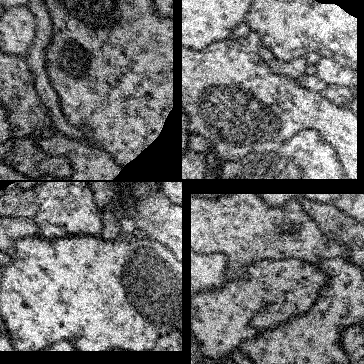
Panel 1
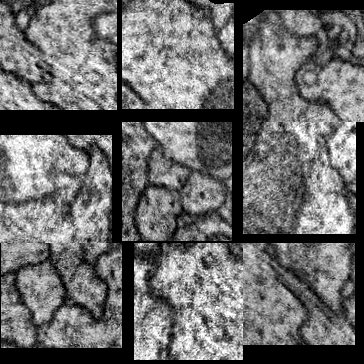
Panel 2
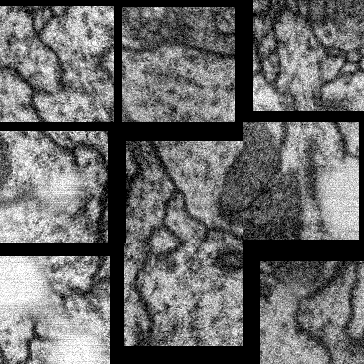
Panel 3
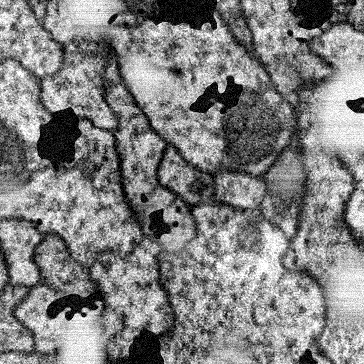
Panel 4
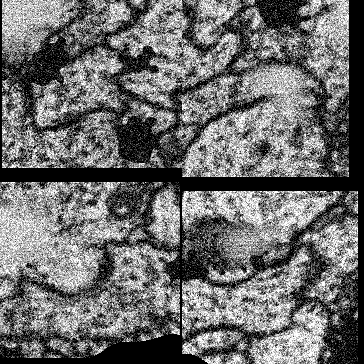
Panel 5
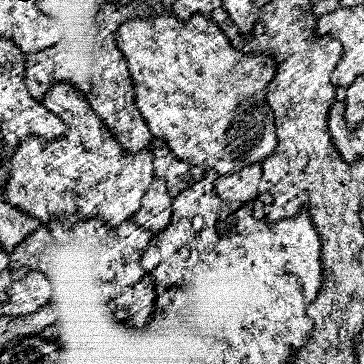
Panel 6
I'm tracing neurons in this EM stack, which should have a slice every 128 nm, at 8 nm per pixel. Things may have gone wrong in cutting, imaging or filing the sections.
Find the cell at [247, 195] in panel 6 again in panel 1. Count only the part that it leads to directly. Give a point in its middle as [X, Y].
[187, 173]

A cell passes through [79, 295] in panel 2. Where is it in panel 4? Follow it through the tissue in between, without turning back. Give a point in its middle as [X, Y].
[59, 270]

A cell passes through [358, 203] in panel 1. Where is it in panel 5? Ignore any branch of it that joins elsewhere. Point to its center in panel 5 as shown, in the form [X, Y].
[175, 146]

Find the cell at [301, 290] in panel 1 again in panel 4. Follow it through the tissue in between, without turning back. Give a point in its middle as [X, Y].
[0, 136]

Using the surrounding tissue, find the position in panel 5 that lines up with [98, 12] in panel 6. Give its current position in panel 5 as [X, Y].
[326, 78]

